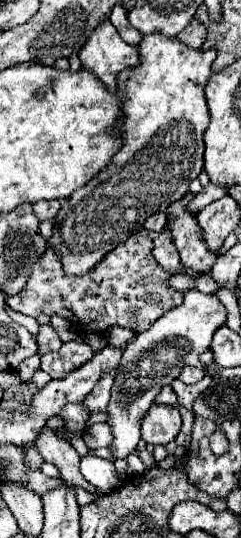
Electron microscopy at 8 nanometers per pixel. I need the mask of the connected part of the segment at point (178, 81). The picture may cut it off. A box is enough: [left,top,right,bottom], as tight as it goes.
[49,33,217,275]

